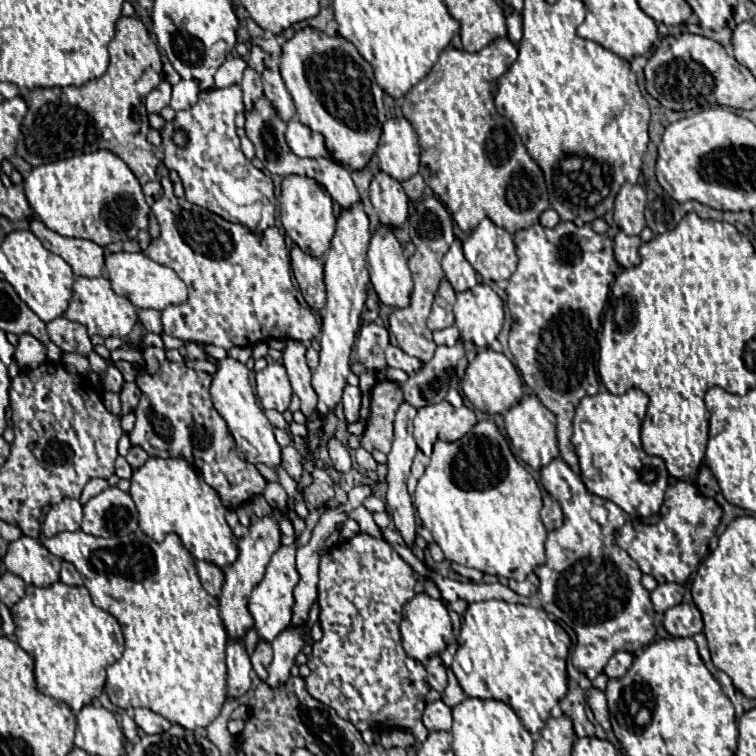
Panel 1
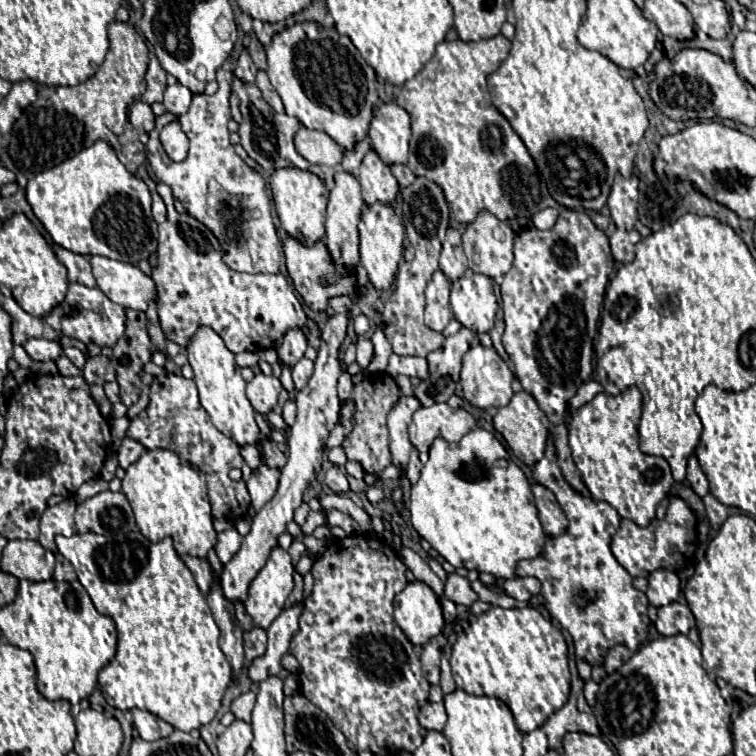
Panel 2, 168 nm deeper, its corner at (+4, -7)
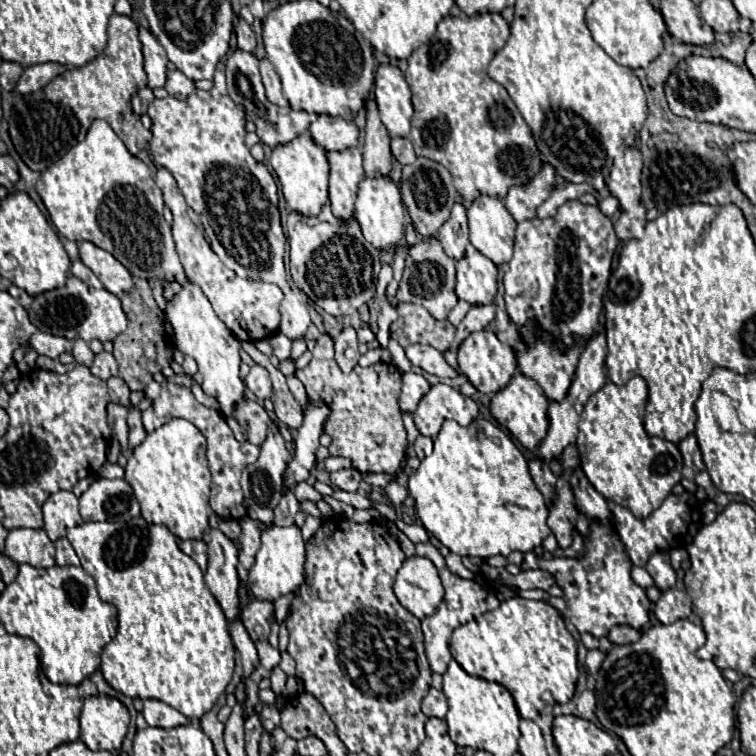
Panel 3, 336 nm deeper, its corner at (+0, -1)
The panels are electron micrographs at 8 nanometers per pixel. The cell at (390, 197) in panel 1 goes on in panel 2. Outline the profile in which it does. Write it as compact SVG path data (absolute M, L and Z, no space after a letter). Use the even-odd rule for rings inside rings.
M376 152L366 154L358 172L358 180L366 204L394 204L396 194L400 192L396 178L392 176L390 168L376 156Z

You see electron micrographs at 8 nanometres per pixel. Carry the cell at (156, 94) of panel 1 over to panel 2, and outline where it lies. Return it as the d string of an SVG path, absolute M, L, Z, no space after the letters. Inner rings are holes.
M150 54L150 66L146 72L146 82L148 82L148 90L142 96L142 102L152 106L154 102L162 102L162 94L166 90L166 72L162 70L162 66L158 64L158 58L154 54Z

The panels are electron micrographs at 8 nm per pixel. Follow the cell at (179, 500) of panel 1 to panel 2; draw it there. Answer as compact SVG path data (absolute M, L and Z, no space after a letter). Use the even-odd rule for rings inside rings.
M168 450L144 452L144 456L140 456L140 460L126 470L126 476L122 480L122 492L134 510L134 518L140 532L150 542L160 542L162 538L170 536L180 556L188 554L194 558L206 558L208 552L216 546L216 530L212 526L212 510L210 510L210 502L206 494L206 480L200 470L184 464L174 452L168 452Z

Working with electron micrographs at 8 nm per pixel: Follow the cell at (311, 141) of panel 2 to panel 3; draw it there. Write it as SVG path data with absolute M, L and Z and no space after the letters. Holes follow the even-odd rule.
M320 114L308 130L316 144L324 146L324 150L346 150L348 146L356 146L360 136L360 130L354 122L328 114Z

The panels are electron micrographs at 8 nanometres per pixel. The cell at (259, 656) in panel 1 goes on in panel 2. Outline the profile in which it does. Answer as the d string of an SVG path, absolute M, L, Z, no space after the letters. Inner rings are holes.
M252 628L244 634L244 654L246 662L250 664L254 658L264 656L266 652L266 632L262 628Z

